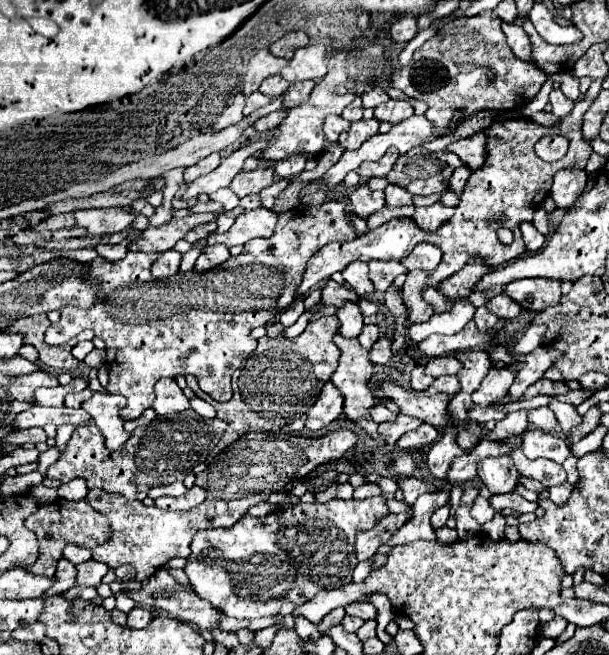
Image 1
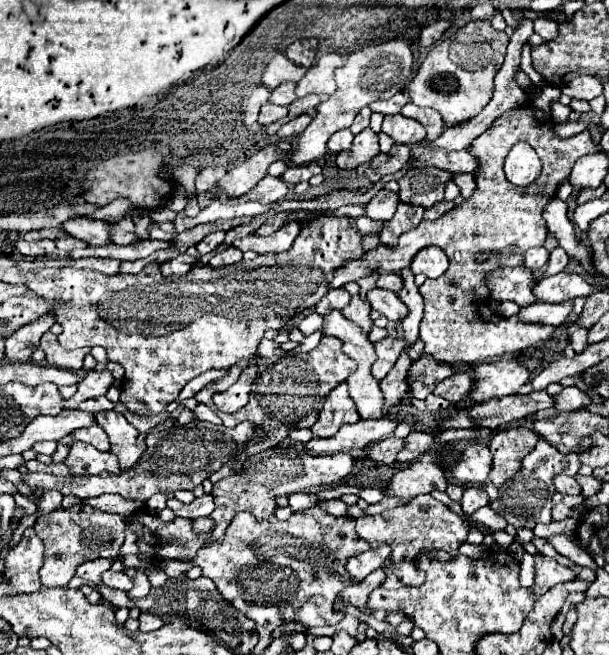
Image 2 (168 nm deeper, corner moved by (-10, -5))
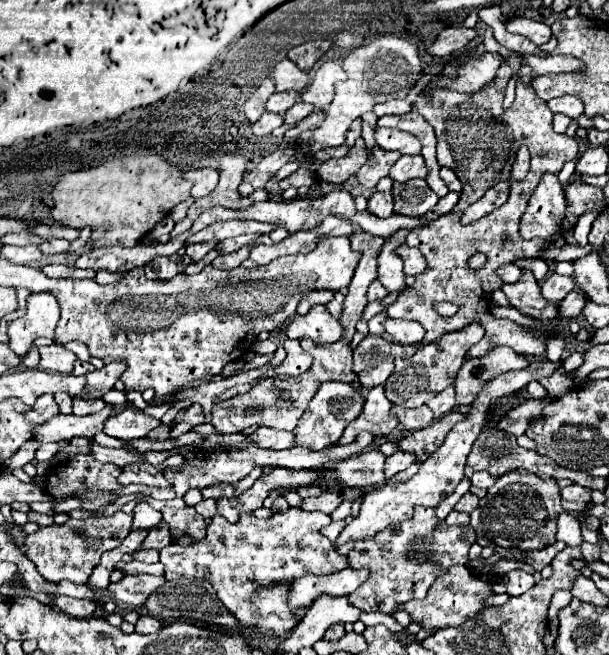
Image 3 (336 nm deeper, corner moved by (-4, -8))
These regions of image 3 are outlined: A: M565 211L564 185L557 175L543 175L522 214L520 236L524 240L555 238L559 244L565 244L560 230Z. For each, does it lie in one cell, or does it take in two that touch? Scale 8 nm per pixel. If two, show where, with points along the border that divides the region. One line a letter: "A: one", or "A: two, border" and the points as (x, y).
A: one

